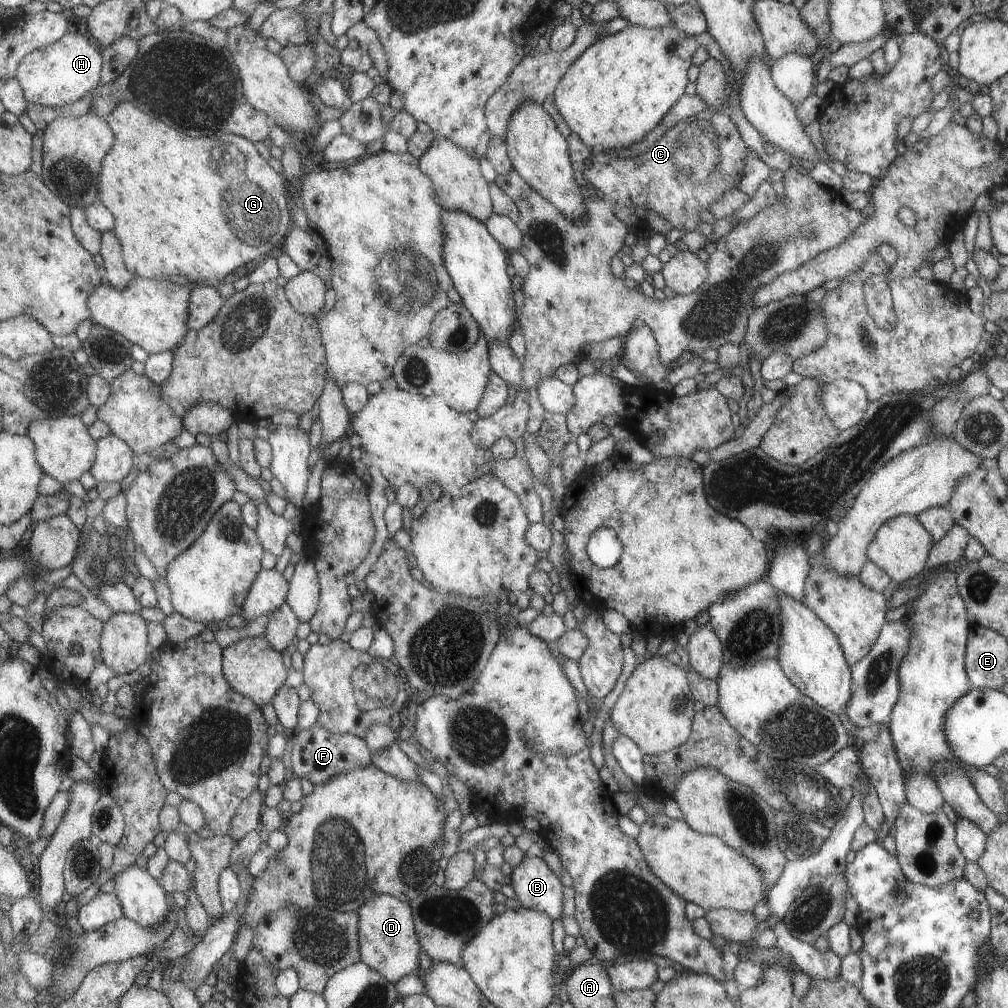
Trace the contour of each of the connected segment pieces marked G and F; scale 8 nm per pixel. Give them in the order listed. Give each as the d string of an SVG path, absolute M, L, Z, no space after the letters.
M130 101L122 102L108 116L108 120L110 120L112 128L116 131L117 143L104 162L100 198L116 215L115 231L118 234L118 238L122 240L127 267L132 271L133 275L140 276L140 278L186 276L186 278L192 279L200 285L210 284L214 280L222 280L225 276L234 272L236 268L242 268L242 266L247 265L252 260L256 260L256 258L264 258L264 254L272 254L272 250L276 250L276 247L282 246L282 243L287 240L287 236L292 232L293 228L293 189L290 188L285 174L280 174L280 170L276 170L276 166L272 166L272 162L268 162L268 158L264 158L264 154L260 154L260 146L256 146L257 142L252 142L251 139L244 138L240 134L220 132L204 135L204 138L190 138L190 136L178 134L163 120L148 115Z
M318 722L312 728L306 728L296 735L298 740L291 754L291 775L300 780L310 780L313 786L328 783L330 778L338 774L348 774L350 770L356 770L360 766L368 766L372 763L368 744L360 736L348 733L334 734L333 731L324 730L324 726L318 726Z

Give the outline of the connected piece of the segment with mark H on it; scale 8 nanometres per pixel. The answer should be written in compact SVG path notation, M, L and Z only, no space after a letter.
M78 31L67 32L54 46L28 54L19 66L17 78L22 82L31 104L54 108L74 104L103 83L106 66L103 51L100 43L92 36Z

